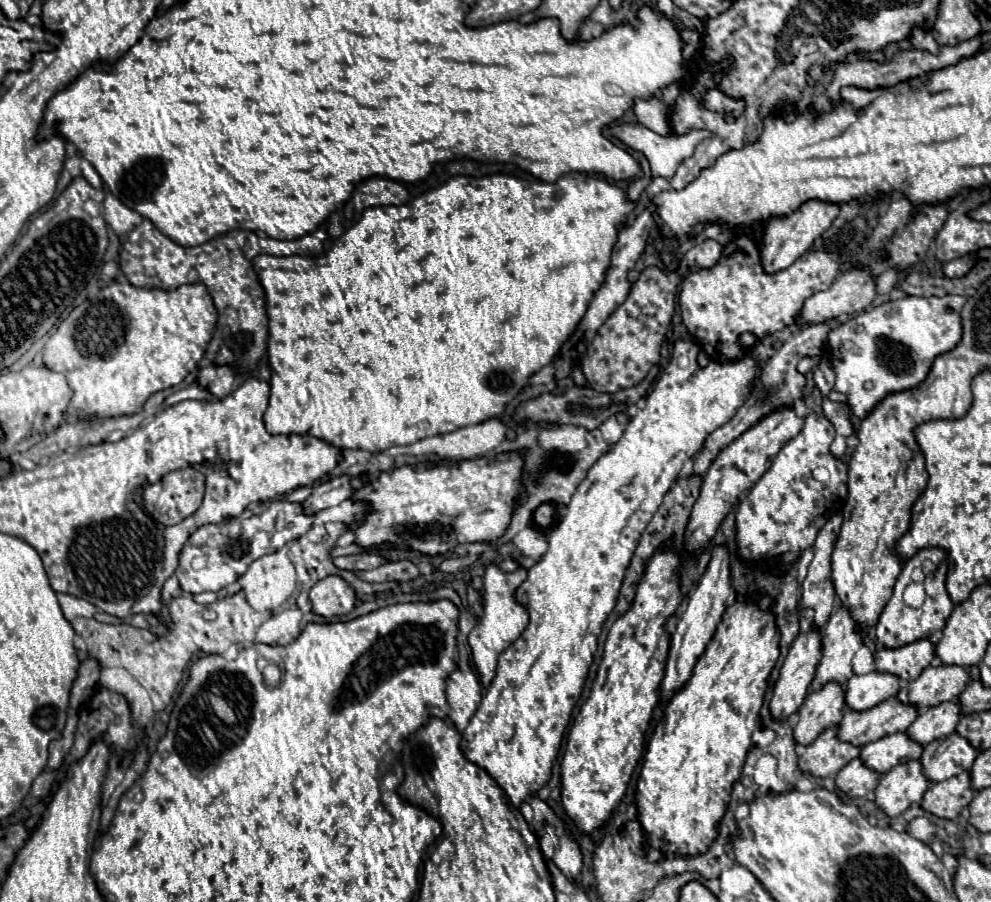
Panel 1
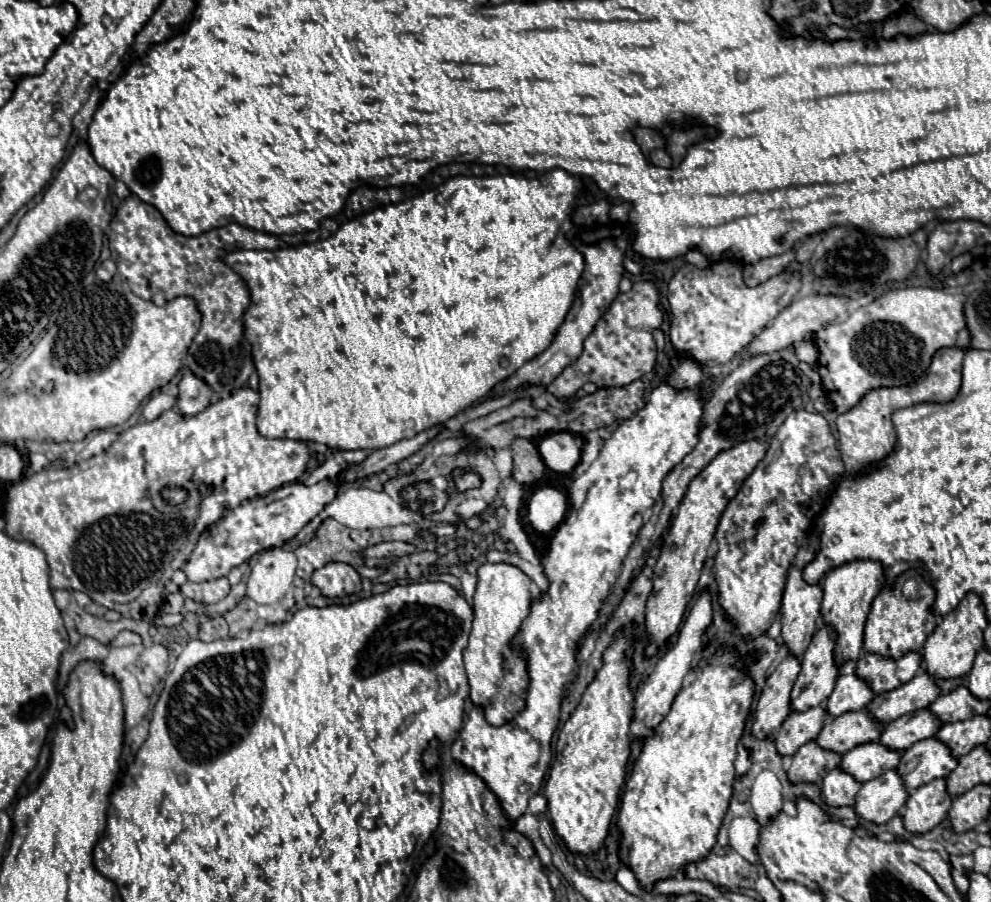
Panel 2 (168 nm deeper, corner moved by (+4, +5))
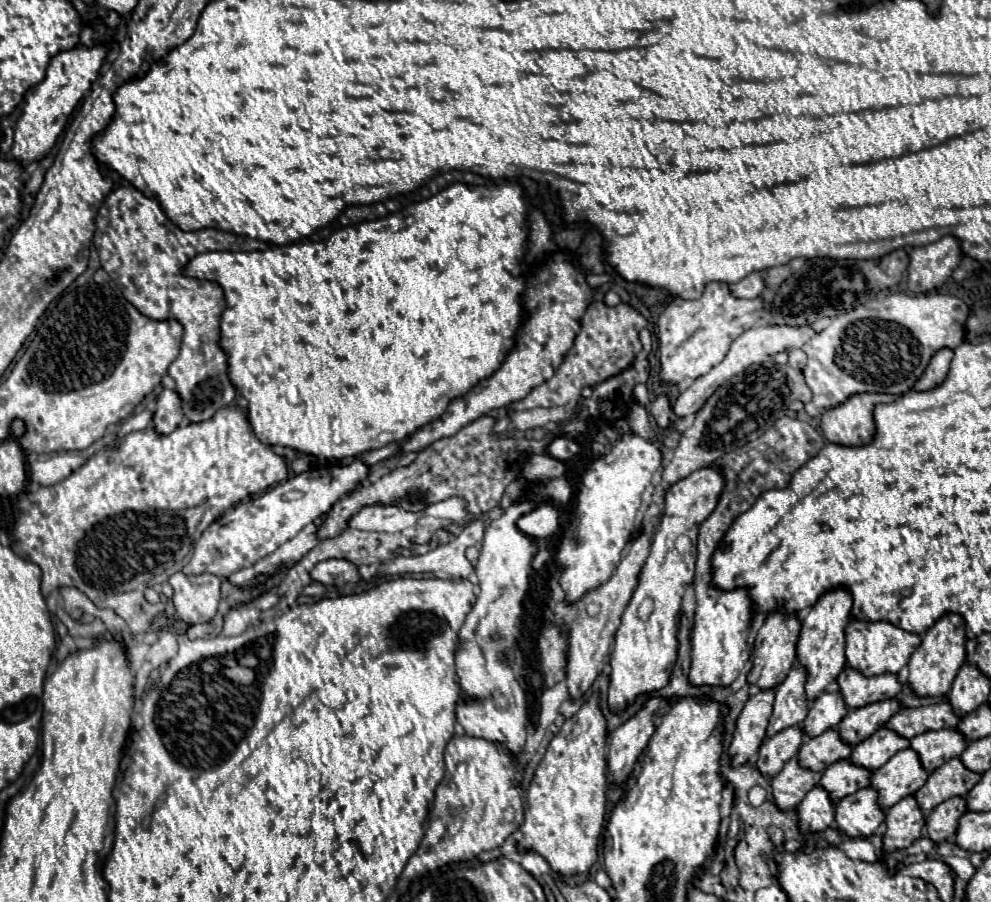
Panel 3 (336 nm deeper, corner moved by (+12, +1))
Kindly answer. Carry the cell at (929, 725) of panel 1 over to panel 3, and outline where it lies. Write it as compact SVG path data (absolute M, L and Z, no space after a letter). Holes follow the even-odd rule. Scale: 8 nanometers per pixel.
M881 727L871 737L867 737L863 743L855 745L851 751L851 763L857 767L865 767L869 771L875 771L883 767L897 751L907 749L909 739L903 739L895 735L891 729Z

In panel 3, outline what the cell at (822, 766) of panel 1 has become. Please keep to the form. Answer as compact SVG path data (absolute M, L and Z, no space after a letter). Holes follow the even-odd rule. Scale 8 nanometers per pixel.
M791 759L771 781L771 791L777 809L793 811L803 801L803 797L819 783L819 779L819 773L807 771L797 763L797 759Z

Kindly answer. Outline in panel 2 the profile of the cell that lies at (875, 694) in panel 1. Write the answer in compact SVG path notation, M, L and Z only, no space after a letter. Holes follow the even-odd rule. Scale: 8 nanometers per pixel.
M841 675L831 697L827 699L825 709L831 717L835 717L847 711L859 711L867 707L873 701L873 697L875 693L859 675Z

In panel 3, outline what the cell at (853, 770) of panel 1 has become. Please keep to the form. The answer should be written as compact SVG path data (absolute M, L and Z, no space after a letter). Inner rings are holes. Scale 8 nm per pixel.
M813 787L805 799L797 807L797 825L799 831L805 833L819 833L831 827L835 821L833 803L821 787Z

